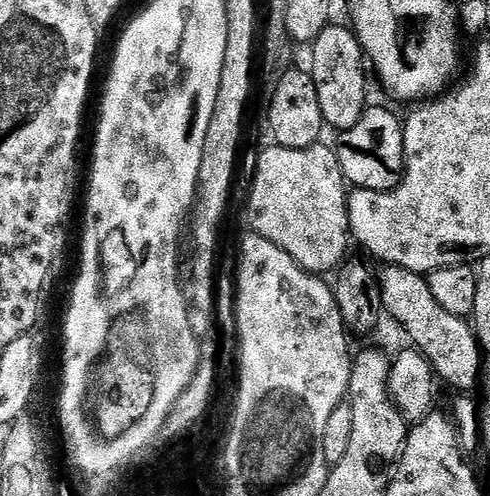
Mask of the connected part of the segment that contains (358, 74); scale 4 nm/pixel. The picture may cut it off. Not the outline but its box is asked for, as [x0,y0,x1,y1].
[308,23,368,131]

